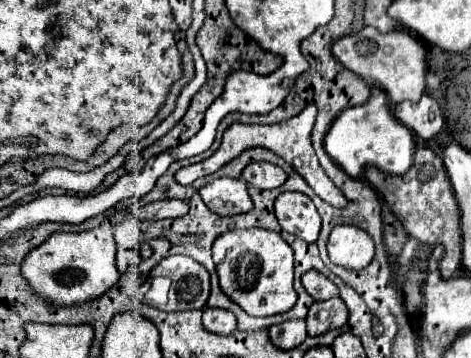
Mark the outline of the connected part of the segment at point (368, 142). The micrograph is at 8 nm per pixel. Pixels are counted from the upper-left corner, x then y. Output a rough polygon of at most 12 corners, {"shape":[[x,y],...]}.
{"shape":[[381,91],[345,109],[325,151],[351,177],[403,175],[415,135]]}

